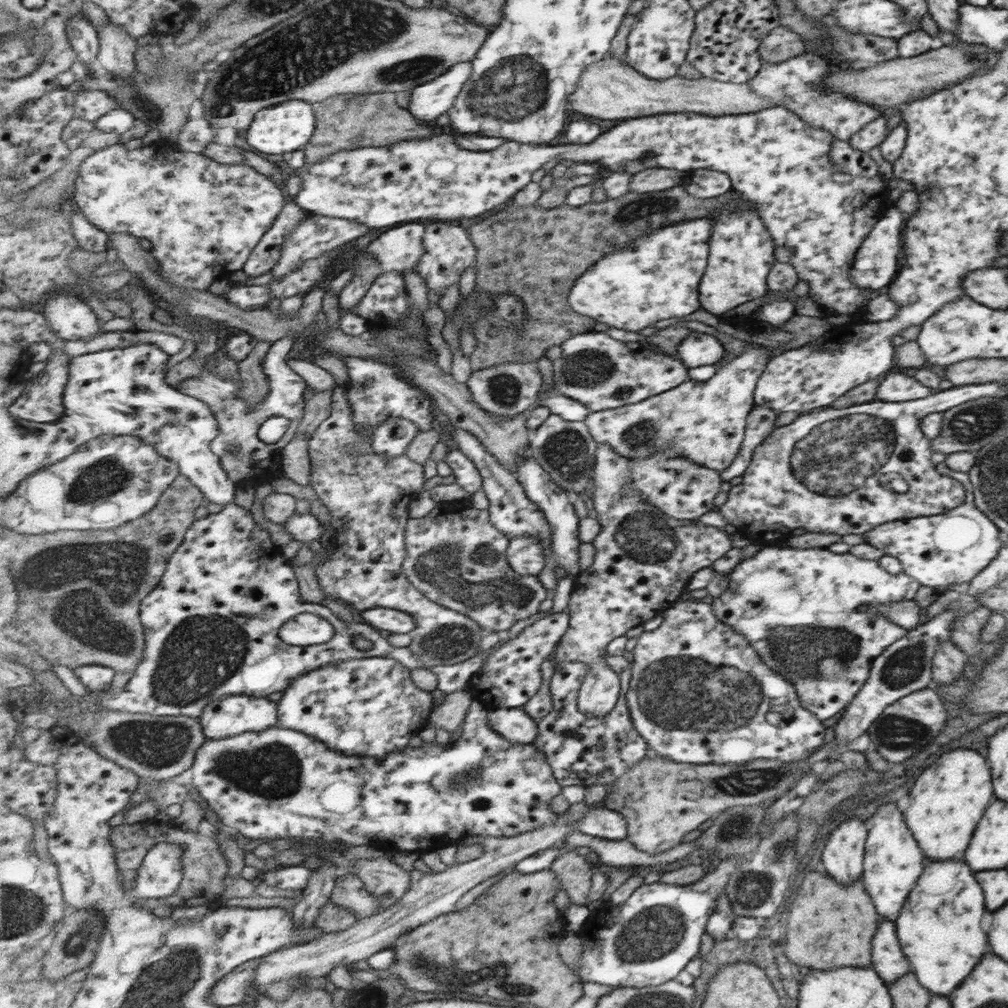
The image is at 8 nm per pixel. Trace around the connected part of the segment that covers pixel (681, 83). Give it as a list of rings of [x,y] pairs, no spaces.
[[[637,15],[623,18],[613,42],[611,57],[591,65],[580,78],[579,85],[572,92],[569,103],[576,112],[603,118],[618,120],[655,116],[665,113],[699,113],[709,116],[736,115],[754,113],[764,108],[773,107],[772,100],[757,94],[746,82],[721,82],[713,78],[699,77],[697,80],[681,78],[677,75],[665,80],[655,80],[641,74],[627,64],[627,37],[633,25],[638,21]]]

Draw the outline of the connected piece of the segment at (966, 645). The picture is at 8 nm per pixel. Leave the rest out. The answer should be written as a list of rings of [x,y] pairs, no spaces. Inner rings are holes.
[[[977,607],[963,616],[956,616],[950,630],[949,641],[967,656],[975,656],[979,646],[979,630],[989,616],[987,607]]]

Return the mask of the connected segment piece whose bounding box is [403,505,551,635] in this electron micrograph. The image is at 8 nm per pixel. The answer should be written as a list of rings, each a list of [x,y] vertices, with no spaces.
[[[435,506],[428,515],[412,518],[408,522],[408,558],[403,564],[404,574],[423,594],[433,602],[470,616],[483,628],[502,635],[515,622],[531,618],[540,612],[541,603],[551,597],[539,576],[521,575],[508,559],[511,540],[492,523],[490,509],[443,509]]]

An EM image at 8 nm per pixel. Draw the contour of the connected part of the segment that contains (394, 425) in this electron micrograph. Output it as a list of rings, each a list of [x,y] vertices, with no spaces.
[[[390,418],[374,432],[372,445],[377,454],[386,458],[405,456],[411,440],[419,434],[417,425],[406,418]]]

